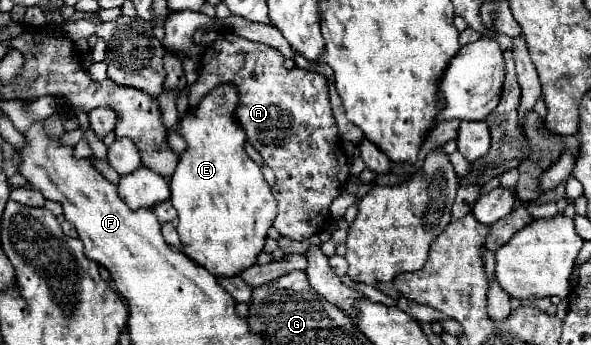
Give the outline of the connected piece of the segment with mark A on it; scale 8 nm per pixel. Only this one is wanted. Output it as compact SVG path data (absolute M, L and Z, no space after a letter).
M230 31L218 33L218 39L202 51L200 63L200 77L188 91L190 109L218 85L236 85L238 107L234 117L246 131L246 141L276 175L272 193L278 201L278 217L274 227L282 237L294 241L320 233L330 221L332 201L350 177L350 163L342 153L342 141L328 101L326 77L298 67L286 69L284 57L276 49L252 43Z

